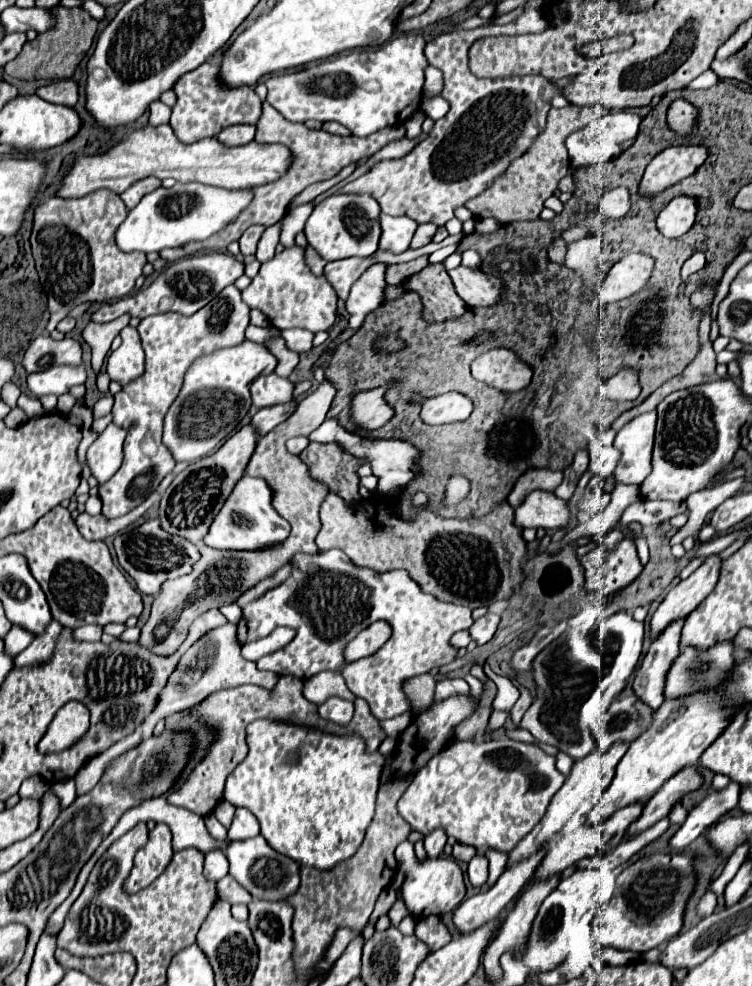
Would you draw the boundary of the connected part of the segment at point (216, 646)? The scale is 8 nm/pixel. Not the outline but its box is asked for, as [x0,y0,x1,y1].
[74,624,278,795]

